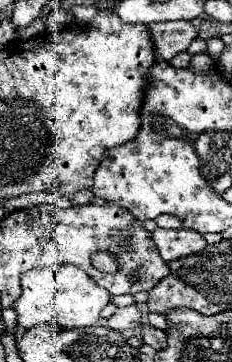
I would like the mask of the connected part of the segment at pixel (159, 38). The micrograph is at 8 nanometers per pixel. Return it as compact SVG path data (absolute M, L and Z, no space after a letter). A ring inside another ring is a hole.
M187 20L149 24L149 32L153 50L163 60L171 60L175 54L187 50L191 40L199 36L199 28L195 28Z

